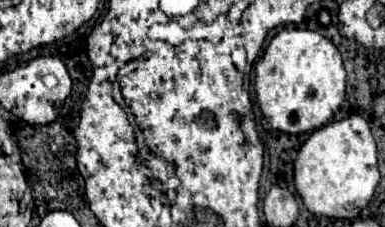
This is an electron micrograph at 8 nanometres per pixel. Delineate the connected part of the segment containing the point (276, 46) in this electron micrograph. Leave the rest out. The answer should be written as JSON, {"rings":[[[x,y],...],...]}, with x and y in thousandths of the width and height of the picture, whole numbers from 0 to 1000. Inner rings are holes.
{"rings":[[[732,128],[665,286],[665,445],[691,533],[738,586],[779,595],[842,559],[899,427],[899,313],[862,181],[800,128]]]}

